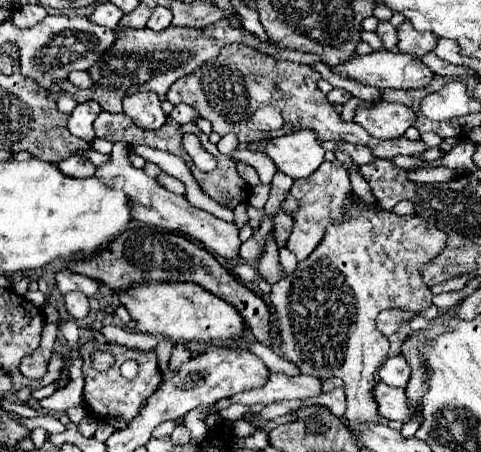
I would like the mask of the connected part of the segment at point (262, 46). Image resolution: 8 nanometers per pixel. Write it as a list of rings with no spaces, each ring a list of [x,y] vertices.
[[[220,19],[214,25],[208,25],[206,29],[168,27],[162,33],[154,33],[148,27],[146,29],[118,27],[116,31],[118,31],[118,37],[116,37],[114,45],[110,45],[110,49],[106,49],[106,53],[102,53],[98,63],[94,63],[88,69],[90,79],[94,83],[90,89],[84,89],[84,91],[76,89],[68,81],[62,81],[62,83],[56,81],[54,83],[58,89],[72,93],[76,103],[84,103],[88,99],[94,99],[104,111],[122,111],[122,99],[126,95],[138,93],[138,91],[154,91],[160,97],[160,101],[164,101],[170,85],[176,79],[192,73],[204,61],[210,61],[212,57],[216,57],[218,51],[228,43],[244,43],[244,45],[250,45],[250,47],[266,53],[266,55],[276,57],[276,59],[296,61],[296,63],[304,63],[304,65],[320,61],[320,57],[312,55],[312,53],[300,53],[300,51],[280,49],[274,43],[262,43],[254,35],[250,35],[246,29],[234,29],[226,19]]]

